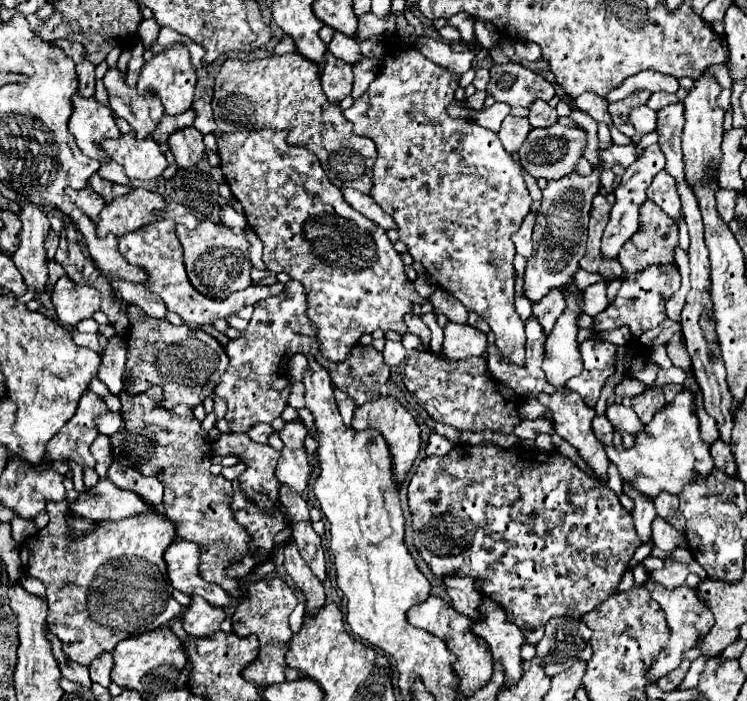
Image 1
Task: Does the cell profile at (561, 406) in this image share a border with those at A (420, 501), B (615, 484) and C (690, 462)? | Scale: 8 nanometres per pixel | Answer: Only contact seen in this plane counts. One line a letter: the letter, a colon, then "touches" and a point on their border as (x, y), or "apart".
A: touches (599, 479)
B: touches (607, 471)
C: touches (606, 454)

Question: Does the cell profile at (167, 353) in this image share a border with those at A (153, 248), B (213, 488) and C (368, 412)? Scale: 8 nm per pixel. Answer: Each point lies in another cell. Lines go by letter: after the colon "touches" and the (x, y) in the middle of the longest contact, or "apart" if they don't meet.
A: touches (192, 326)
B: touches (162, 395)
C: apart

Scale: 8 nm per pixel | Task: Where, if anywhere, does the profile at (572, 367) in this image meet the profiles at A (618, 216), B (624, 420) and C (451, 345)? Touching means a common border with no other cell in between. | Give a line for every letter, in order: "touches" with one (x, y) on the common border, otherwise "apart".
A: apart
B: apart
C: apart

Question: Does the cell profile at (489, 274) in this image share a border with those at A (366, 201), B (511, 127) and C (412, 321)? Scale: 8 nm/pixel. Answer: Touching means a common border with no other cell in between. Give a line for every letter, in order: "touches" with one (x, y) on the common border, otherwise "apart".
A: touches (383, 209)
B: touches (502, 144)
C: apart

